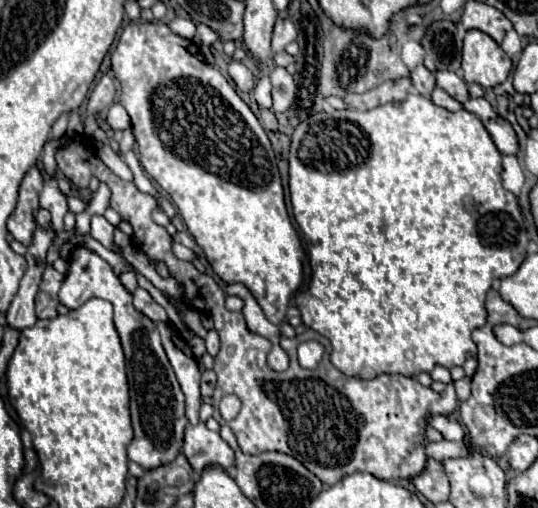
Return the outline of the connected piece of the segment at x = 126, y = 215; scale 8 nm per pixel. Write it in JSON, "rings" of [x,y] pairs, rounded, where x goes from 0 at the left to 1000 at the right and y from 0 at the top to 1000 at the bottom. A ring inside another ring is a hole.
{"rings":[[[143,268],[128,287],[110,291],[102,315],[110,335],[147,370],[162,370],[169,346],[199,358],[206,370],[203,406],[251,449],[251,484],[266,492],[281,512],[303,512],[314,524],[318,539],[344,563],[344,594],[396,626],[400,650],[411,665],[411,689],[400,701],[403,760],[392,791],[400,807],[396,823],[407,835],[433,843],[444,882],[455,894],[485,894],[496,886],[530,890],[567,913],[567,921],[574,921],[608,957],[619,957],[660,929],[686,929],[708,945],[757,945],[775,937],[790,921],[794,898],[786,874],[794,870],[794,862],[786,850],[794,839],[794,819],[831,819],[849,803],[853,787],[846,780],[842,752],[831,756],[827,772],[812,774],[801,762],[779,756],[771,744],[745,736],[712,736],[697,748],[664,748],[641,740],[612,713],[612,669],[586,650],[571,650],[548,669],[522,665],[522,685],[537,697],[541,717],[530,732],[507,732],[493,713],[504,689],[504,673],[467,654],[455,638],[452,618],[426,614],[418,606],[414,571],[396,547],[370,539],[355,516],[340,516],[322,504],[318,465],[281,429],[292,406],[284,386],[258,378],[251,358],[232,358],[214,346],[177,307],[173,291],[162,287],[151,268]],[[567,669],[589,669],[604,685],[600,713],[593,713],[593,720],[582,728],[559,724],[552,713],[552,677]],[[429,772],[444,780],[452,803],[441,823],[418,831],[407,815],[403,795],[411,780]]]}

